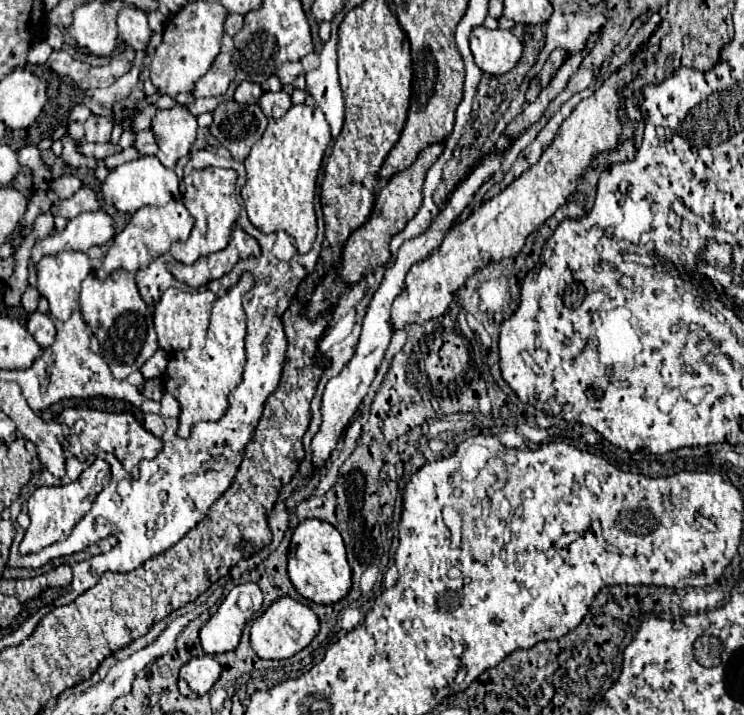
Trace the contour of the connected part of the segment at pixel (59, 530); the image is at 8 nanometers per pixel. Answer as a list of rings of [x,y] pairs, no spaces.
[[[98,458],[90,468],[86,468],[78,480],[66,484],[66,486],[42,486],[28,498],[28,514],[30,514],[30,528],[24,534],[24,540],[20,542],[20,554],[38,552],[44,546],[50,546],[58,540],[66,540],[72,532],[72,528],[90,512],[90,506],[94,498],[102,492],[104,486],[110,482],[110,466],[106,460]]]

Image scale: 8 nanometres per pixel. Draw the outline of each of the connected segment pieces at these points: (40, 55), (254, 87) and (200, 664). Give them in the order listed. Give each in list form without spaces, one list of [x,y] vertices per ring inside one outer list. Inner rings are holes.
[[[46,40],[36,42],[36,44],[34,44],[34,60],[28,60],[28,62],[30,62],[30,64],[46,64],[46,60],[48,60],[50,54],[52,54],[52,48],[48,46]]]
[[[242,82],[234,92],[234,100],[240,104],[256,104],[260,96],[262,96],[262,88],[254,82]]]
[[[202,656],[202,658],[192,658],[188,664],[182,666],[180,678],[178,678],[178,688],[184,696],[202,696],[206,694],[214,682],[218,680],[222,668],[212,656]]]

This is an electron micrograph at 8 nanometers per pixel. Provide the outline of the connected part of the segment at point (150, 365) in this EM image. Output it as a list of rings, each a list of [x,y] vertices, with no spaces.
[[[158,352],[152,358],[148,358],[148,362],[144,362],[144,366],[140,368],[144,378],[160,378],[164,370],[166,370],[166,362],[158,358]]]

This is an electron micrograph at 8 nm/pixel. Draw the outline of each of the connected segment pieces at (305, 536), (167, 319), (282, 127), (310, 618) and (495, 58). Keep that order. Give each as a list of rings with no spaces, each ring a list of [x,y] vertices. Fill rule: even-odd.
[[[304,520],[292,534],[288,550],[288,578],[300,596],[316,604],[334,604],[342,600],[352,588],[352,570],[346,562],[346,548],[340,532],[324,520]]]
[[[168,288],[162,294],[154,312],[154,326],[156,326],[160,348],[164,348],[166,352],[176,352],[176,350],[188,348],[190,344],[202,346],[206,342],[206,330],[208,330],[214,300],[216,300],[216,294],[208,289],[185,292]]]
[[[298,104],[292,106],[282,118],[270,118],[268,128],[262,134],[262,138],[252,146],[252,152],[244,160],[248,180],[242,188],[242,200],[248,212],[250,222],[264,234],[284,230],[294,238],[294,244],[300,254],[310,252],[314,238],[316,238],[316,214],[314,214],[314,188],[316,188],[316,176],[322,164],[322,156],[326,146],[330,144],[330,126],[318,106],[306,106]]]
[[[284,596],[276,600],[258,620],[254,620],[250,630],[250,644],[252,650],[262,660],[284,660],[304,650],[316,634],[318,634],[318,616],[308,606],[292,600],[290,596]]]
[[[480,26],[470,34],[470,50],[482,72],[504,74],[520,60],[522,42],[510,30],[488,30]]]

